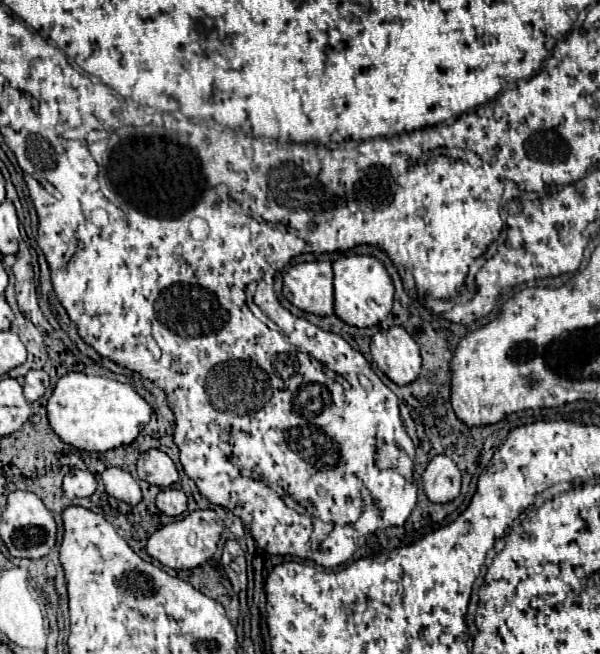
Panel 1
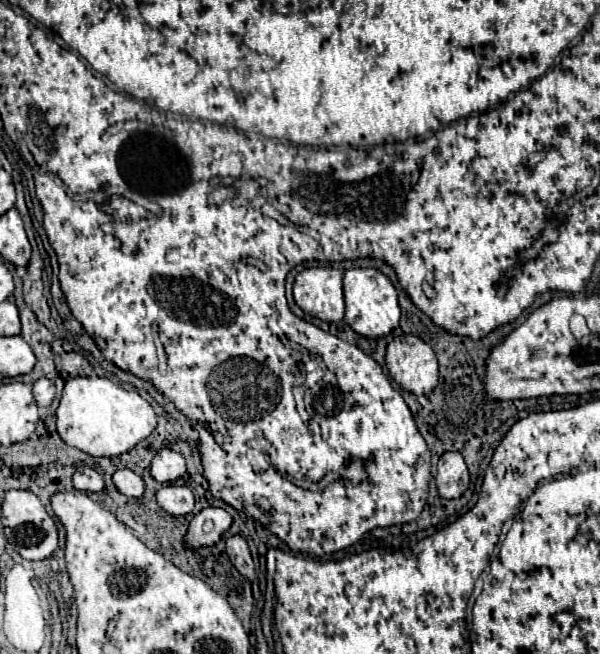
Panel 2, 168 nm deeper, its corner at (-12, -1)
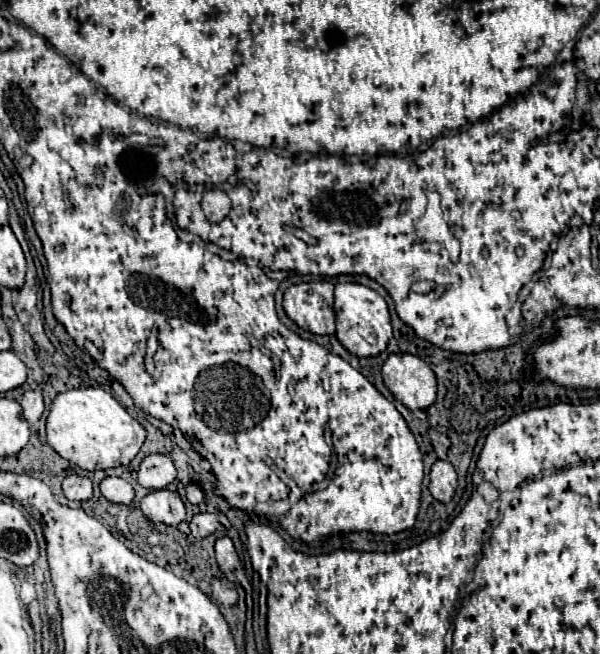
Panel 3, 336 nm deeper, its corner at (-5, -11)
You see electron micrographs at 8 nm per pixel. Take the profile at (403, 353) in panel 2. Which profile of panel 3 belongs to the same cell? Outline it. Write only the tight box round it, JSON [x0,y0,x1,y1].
[383,354,437,410]

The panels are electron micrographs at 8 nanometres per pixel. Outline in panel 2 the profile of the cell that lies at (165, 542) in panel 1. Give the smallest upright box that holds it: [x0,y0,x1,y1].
[186,506,232,548]

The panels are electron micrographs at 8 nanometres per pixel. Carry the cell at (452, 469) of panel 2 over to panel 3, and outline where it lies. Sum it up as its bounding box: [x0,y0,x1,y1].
[431,460,457,502]

